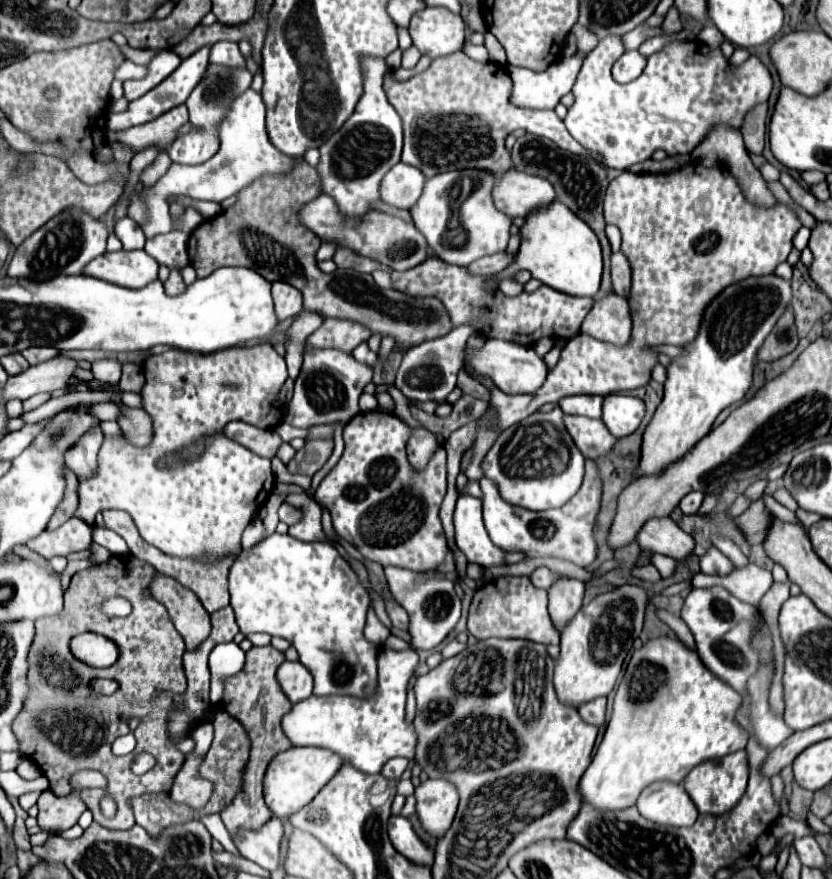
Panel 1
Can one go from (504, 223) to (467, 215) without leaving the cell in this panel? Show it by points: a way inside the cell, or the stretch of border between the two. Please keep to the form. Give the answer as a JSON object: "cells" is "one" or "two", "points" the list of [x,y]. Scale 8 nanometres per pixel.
{"cells":"one","points":[[485,220]]}

